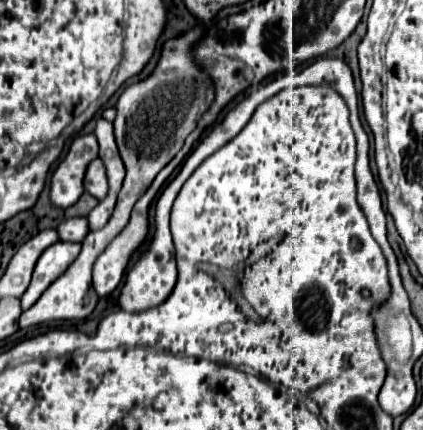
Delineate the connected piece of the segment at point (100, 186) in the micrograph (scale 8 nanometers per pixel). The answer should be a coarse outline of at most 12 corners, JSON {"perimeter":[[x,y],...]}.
{"perimeter":[[94,159],[84,177],[84,189],[96,199],[108,191],[106,171]]}

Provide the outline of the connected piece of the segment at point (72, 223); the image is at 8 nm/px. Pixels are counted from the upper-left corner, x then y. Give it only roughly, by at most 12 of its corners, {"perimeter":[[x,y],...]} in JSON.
{"perimeter":[[84,217],[64,219],[56,227],[62,241],[82,241],[88,233]]}

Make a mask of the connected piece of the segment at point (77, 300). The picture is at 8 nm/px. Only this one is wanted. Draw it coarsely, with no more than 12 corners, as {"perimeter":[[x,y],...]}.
{"perimeter":[[68,267],[20,315],[30,327],[88,317],[92,267]]}

